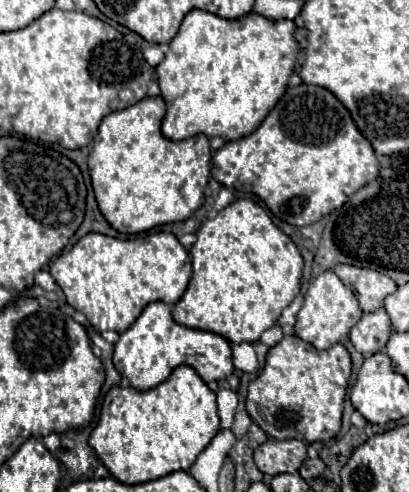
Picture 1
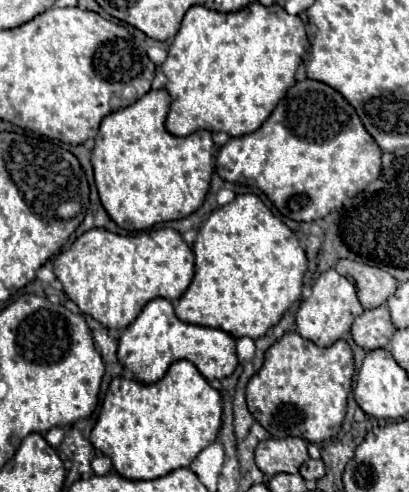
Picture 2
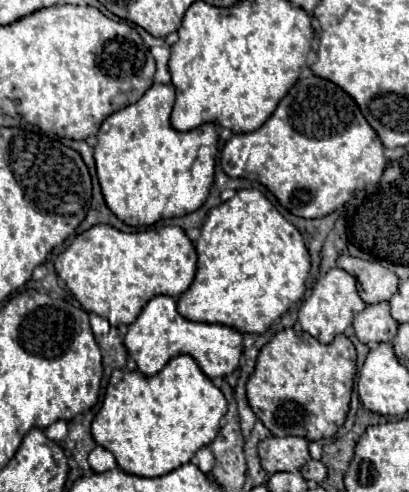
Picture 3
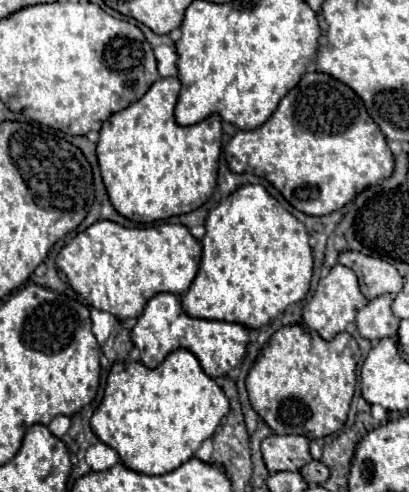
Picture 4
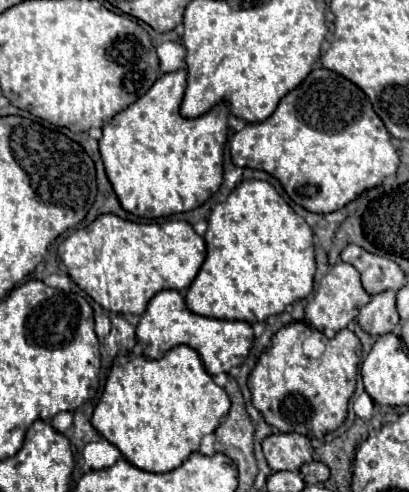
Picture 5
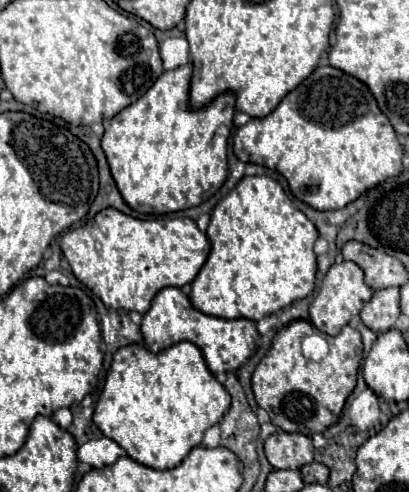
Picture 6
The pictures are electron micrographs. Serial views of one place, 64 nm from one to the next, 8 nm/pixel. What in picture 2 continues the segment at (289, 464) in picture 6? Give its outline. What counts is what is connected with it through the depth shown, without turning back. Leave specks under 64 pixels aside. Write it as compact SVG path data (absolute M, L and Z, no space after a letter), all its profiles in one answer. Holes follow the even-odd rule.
M268 438L258 442L256 446L256 464L258 468L268 474L296 474L298 468L308 460L306 440L302 438Z

